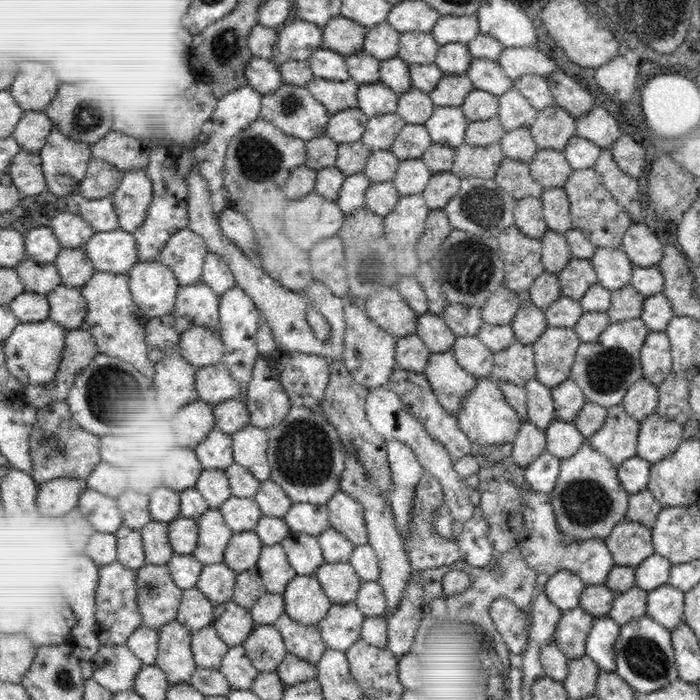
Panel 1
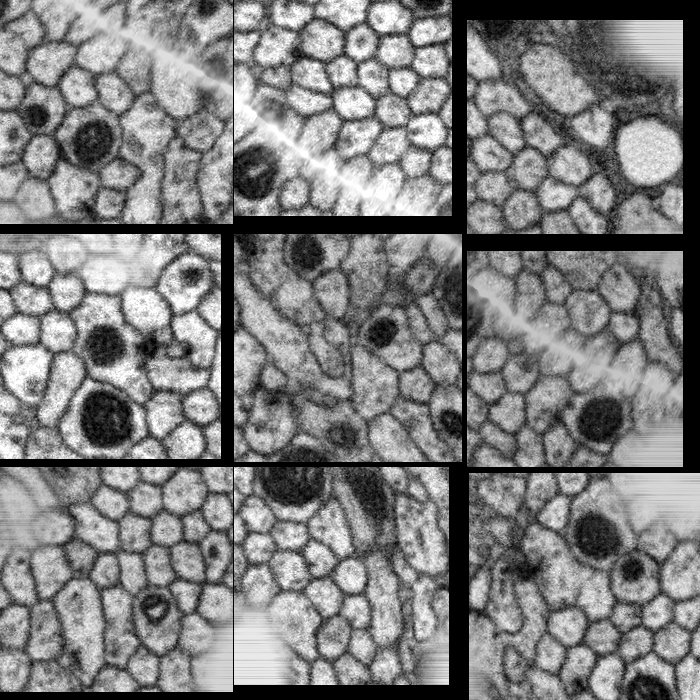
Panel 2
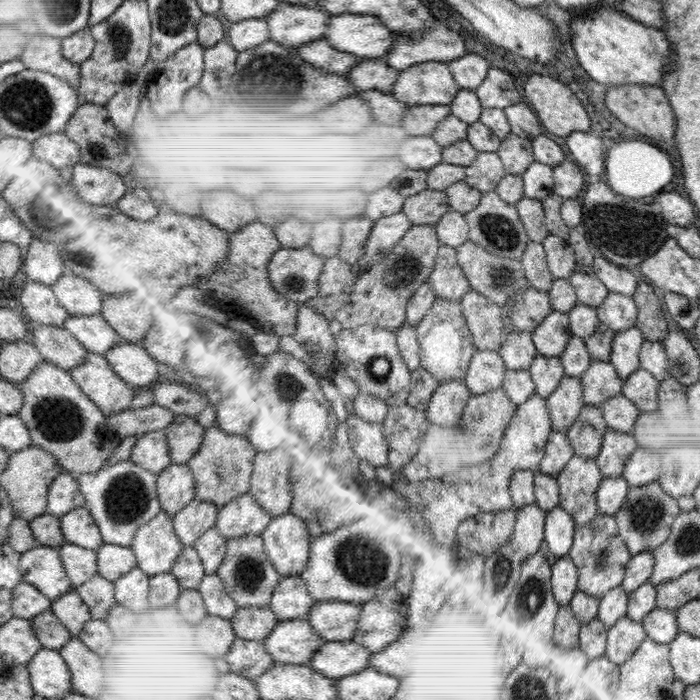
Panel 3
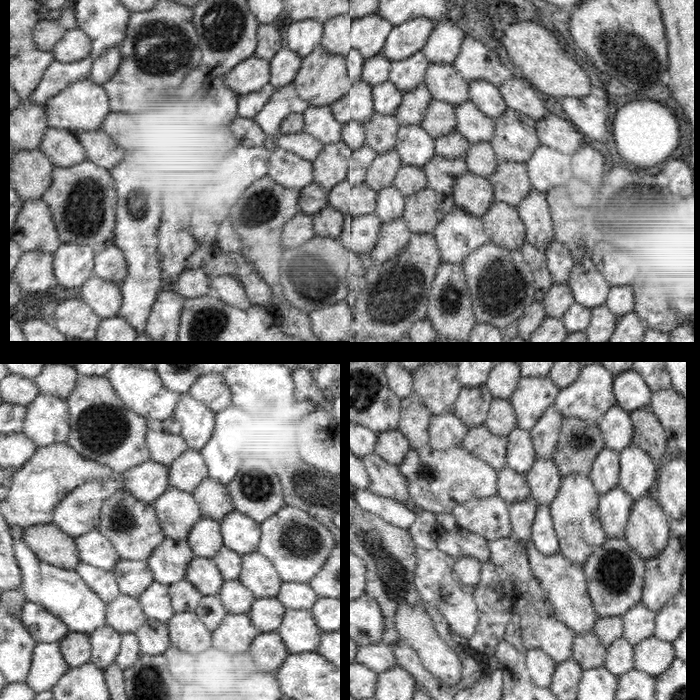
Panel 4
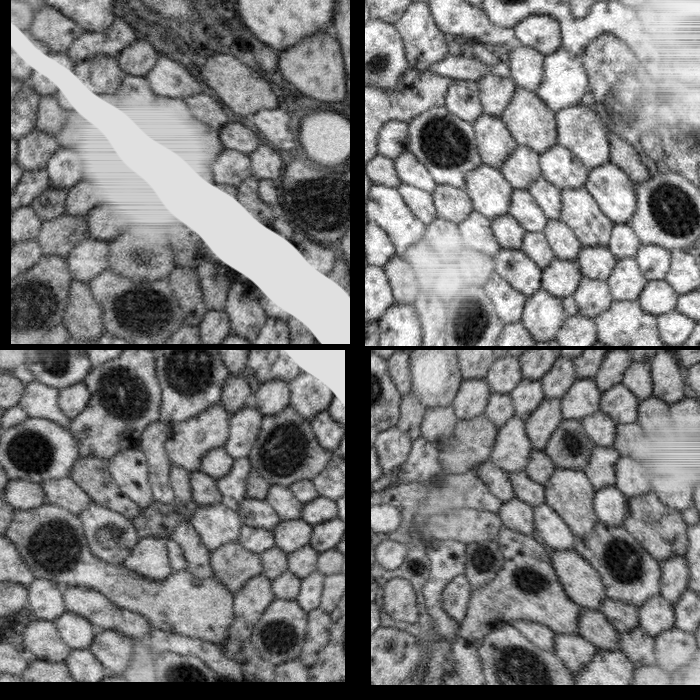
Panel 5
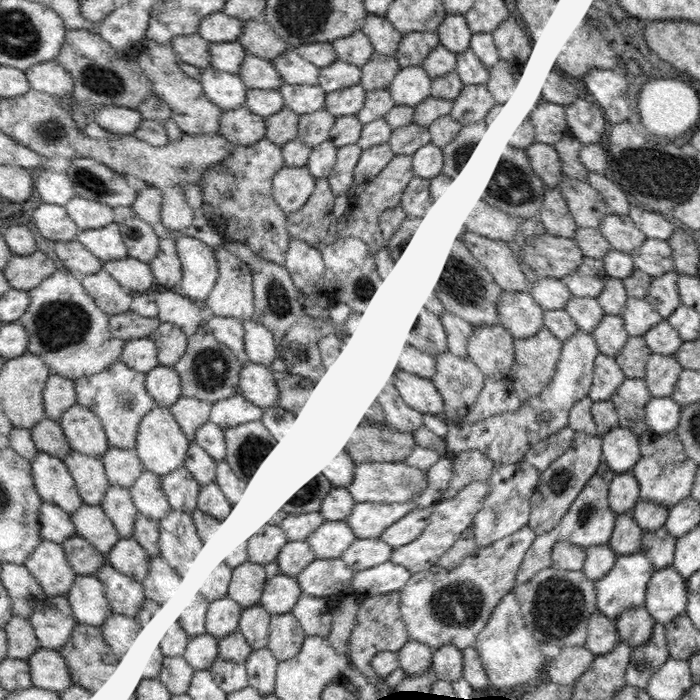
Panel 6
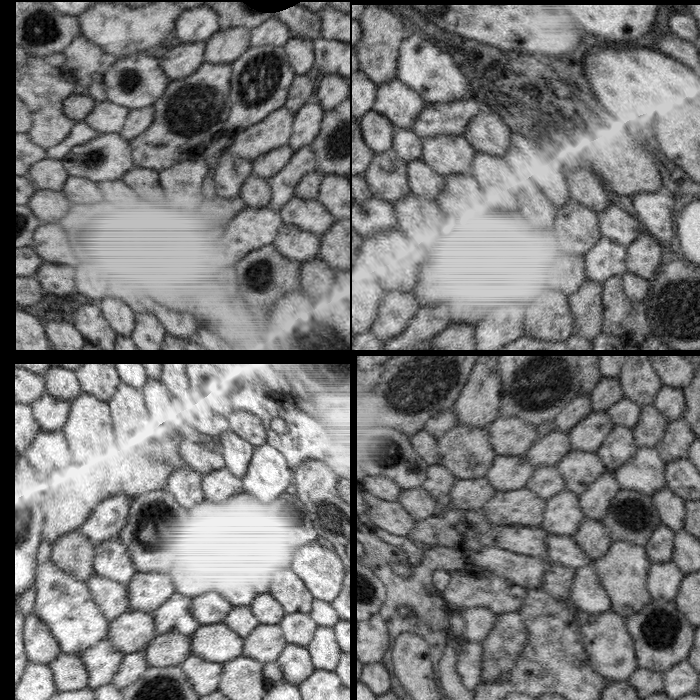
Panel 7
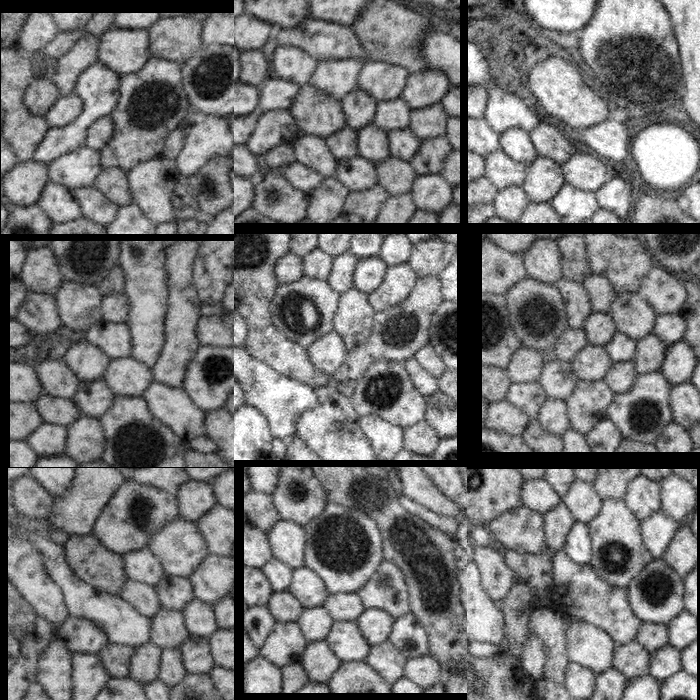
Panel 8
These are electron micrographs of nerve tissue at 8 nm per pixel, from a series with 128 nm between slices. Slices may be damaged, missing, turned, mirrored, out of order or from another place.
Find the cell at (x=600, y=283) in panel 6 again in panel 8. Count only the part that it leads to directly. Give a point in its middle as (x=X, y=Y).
(x=593, y=363)

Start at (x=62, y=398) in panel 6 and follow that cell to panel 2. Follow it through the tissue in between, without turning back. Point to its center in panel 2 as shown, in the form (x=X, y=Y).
(x=105, y=422)

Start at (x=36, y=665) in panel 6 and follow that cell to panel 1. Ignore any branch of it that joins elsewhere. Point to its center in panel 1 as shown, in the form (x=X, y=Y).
(x=55, y=684)

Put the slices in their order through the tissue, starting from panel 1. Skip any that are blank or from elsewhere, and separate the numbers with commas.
1, 2, 8, 4, 7, 5, 3, 6

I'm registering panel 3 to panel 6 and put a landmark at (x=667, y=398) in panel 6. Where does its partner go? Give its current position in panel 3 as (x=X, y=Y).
(x=614, y=477)

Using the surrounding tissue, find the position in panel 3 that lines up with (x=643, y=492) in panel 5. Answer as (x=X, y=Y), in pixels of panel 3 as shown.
(x=648, y=485)

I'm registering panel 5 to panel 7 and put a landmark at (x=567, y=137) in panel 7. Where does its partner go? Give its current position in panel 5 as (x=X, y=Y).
(x=200, y=54)

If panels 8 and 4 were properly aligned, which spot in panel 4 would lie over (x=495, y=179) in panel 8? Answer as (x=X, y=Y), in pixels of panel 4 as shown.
(x=468, y=137)

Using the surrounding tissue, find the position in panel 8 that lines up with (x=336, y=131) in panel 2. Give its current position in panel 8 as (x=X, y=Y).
(x=343, y=205)

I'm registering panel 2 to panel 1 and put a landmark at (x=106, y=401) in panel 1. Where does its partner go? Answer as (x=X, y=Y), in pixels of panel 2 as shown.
(x=100, y=425)

